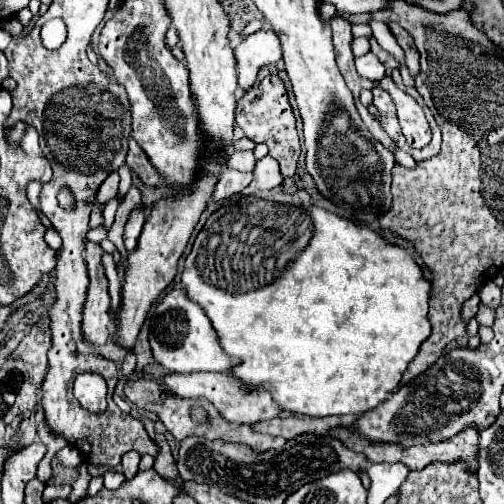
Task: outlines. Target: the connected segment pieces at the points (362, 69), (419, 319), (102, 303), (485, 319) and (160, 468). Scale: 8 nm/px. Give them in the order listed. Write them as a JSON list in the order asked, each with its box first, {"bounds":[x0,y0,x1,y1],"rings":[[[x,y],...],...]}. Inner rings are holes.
[{"bounds":[356,53,384,81],"rings":[[[366,53],[366,55],[362,55],[362,57],[356,59],[356,71],[362,77],[372,79],[372,81],[378,81],[378,79],[384,77],[384,65],[372,53]]]},{"bounds":[182,191,430,417],"rings":[[[268,191],[260,197],[248,195],[240,197],[232,203],[222,205],[216,209],[208,219],[206,227],[196,235],[190,255],[184,261],[182,271],[182,285],[188,297],[198,303],[206,317],[212,321],[212,327],[218,333],[218,343],[226,351],[228,357],[238,359],[240,363],[234,365],[228,373],[234,375],[240,383],[248,387],[262,387],[270,391],[272,399],[290,413],[298,413],[304,417],[328,417],[328,415],[346,415],[346,413],[364,413],[374,409],[378,403],[386,399],[390,391],[398,389],[398,383],[408,367],[408,363],[418,353],[420,343],[430,335],[428,323],[428,293],[430,283],[422,277],[418,263],[398,245],[386,243],[378,233],[368,227],[354,225],[352,221],[330,213],[322,207],[302,205],[296,197],[286,195],[282,191]],[[248,209],[256,209],[256,213],[248,215]]]},{"bounds":[82,243,112,345],"rings":[[[86,243],[86,263],[90,275],[88,297],[82,311],[82,335],[92,345],[104,345],[112,335],[110,327],[110,295],[108,295],[108,279],[102,267],[102,247],[98,243]]]},{"bounds":[476,305,494,325],"rings":[[[480,305],[480,309],[478,309],[478,313],[476,313],[476,321],[478,321],[478,325],[492,325],[492,321],[494,321],[494,309],[490,309],[490,307],[486,307],[486,305]]]},{"bounds":[154,435,180,479],"rings":[[[156,435],[154,443],[158,445],[158,455],[156,455],[156,461],[154,461],[154,471],[164,477],[164,479],[176,479],[180,473],[176,469],[176,461],[172,457],[172,451],[170,451],[170,445],[166,441],[164,435]]]}]

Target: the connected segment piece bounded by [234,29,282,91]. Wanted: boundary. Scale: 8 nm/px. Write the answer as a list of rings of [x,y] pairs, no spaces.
[[[256,31],[248,35],[236,49],[236,69],[238,69],[238,87],[248,89],[254,83],[258,71],[268,63],[278,63],[282,59],[282,47],[274,31]]]

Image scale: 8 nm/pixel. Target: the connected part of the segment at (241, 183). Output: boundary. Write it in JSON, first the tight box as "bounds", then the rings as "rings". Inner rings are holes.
{"bounds":[212,167,252,201],"rings":[[[224,167],[220,173],[220,179],[216,183],[212,199],[214,201],[228,199],[228,197],[240,193],[244,187],[248,187],[250,181],[252,181],[252,173],[242,173],[242,171],[234,171],[230,167]]]}

